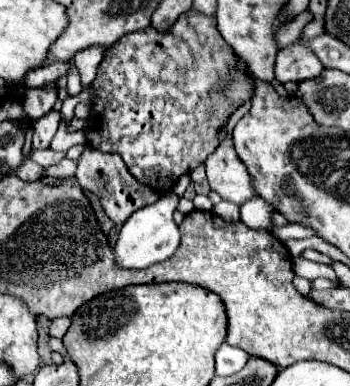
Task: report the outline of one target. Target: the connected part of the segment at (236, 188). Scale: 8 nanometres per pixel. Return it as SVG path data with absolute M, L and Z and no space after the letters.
M251 102L245 103L231 115L227 125L227 137L219 143L219 147L205 159L207 169L207 181L215 193L219 193L225 201L241 205L245 199L255 197L257 193L251 187L249 173L245 171L245 165L237 157L233 149L232 130L247 111L251 108Z

